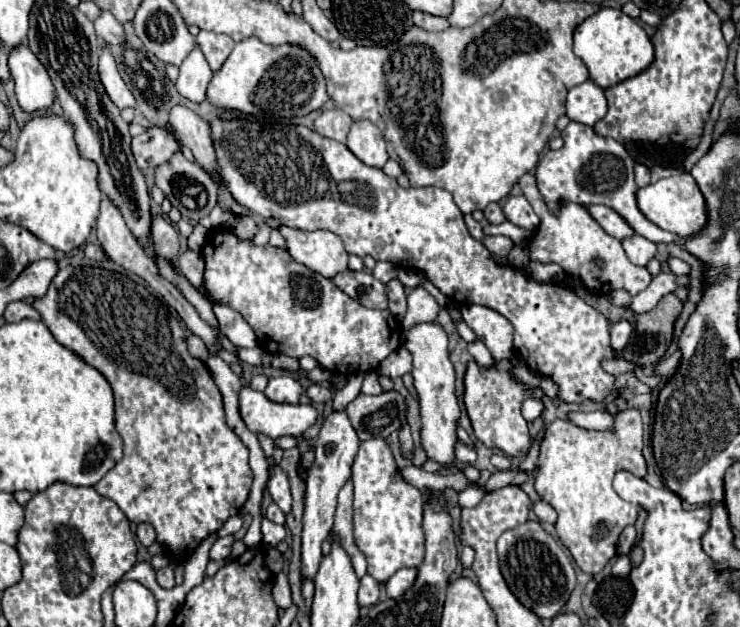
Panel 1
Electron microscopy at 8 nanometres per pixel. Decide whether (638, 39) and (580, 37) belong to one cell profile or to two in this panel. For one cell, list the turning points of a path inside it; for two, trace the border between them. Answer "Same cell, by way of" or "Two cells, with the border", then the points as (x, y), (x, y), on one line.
Same cell, by way of (632, 35), (622, 38), (602, 27)

